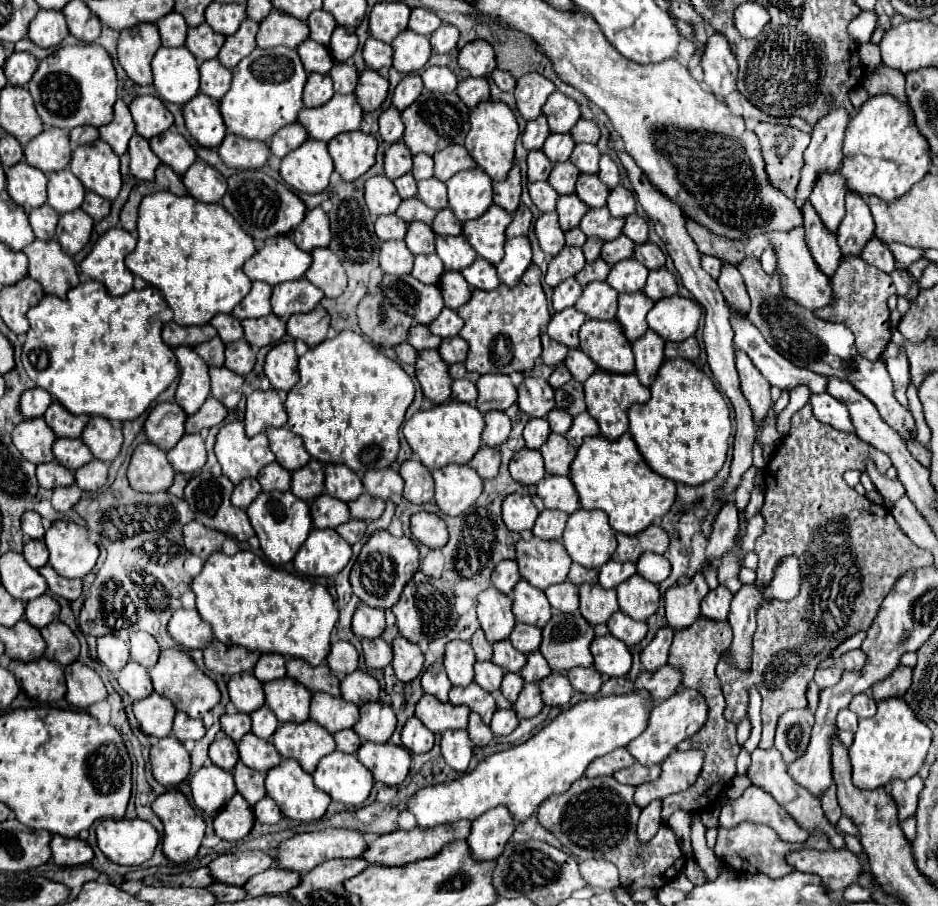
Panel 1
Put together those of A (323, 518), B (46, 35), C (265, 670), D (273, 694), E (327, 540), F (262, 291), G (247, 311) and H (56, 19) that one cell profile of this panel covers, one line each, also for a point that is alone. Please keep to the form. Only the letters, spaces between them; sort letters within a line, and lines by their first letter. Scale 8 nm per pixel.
A
B H
C
D
E
F G

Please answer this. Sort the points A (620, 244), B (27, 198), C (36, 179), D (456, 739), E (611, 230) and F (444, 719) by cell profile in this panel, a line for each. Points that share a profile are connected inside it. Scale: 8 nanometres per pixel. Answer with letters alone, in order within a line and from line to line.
A
B C
D
E
F

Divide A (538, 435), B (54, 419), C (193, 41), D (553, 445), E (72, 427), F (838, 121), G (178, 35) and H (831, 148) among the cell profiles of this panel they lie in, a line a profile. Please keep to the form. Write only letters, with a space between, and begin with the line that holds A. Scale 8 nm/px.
A
B E
C
D
F H
G

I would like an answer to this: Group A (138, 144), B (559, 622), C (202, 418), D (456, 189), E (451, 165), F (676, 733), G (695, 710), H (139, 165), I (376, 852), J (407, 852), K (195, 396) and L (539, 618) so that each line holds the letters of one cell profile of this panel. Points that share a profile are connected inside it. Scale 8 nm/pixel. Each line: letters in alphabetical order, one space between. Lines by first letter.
A H
B
C
D
E
F G
I J
K
L

